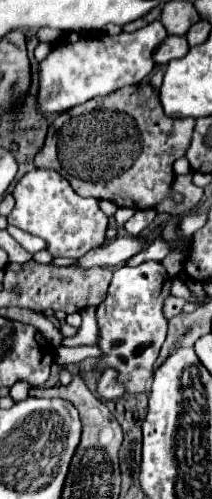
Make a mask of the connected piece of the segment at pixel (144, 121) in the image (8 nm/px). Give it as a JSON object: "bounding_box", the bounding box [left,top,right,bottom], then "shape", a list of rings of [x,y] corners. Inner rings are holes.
{"bounding_box":[35,83,195,209],"shape":[[[147,83],[147,95],[141,93],[139,87],[125,87],[105,97],[95,97],[79,107],[63,111],[49,125],[45,143],[41,151],[35,155],[35,167],[53,169],[63,175],[73,191],[81,197],[109,199],[117,207],[131,209],[153,209],[163,199],[171,197],[175,203],[183,201],[181,193],[173,191],[173,161],[185,155],[185,149],[191,143],[195,119],[171,119],[163,113],[159,91]]]}

